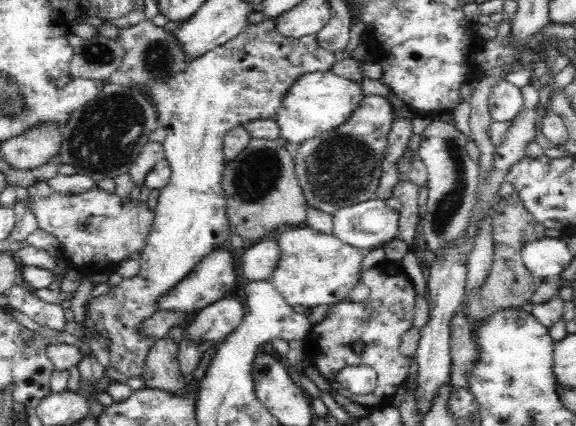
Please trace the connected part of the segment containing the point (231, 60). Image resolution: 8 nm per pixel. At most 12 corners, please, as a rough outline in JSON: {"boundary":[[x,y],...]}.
{"boundary":[[147,18],[108,82],[153,101],[172,171],[138,273],[87,305],[110,366],[230,241],[223,140],[340,55],[270,20],[191,62]]}

